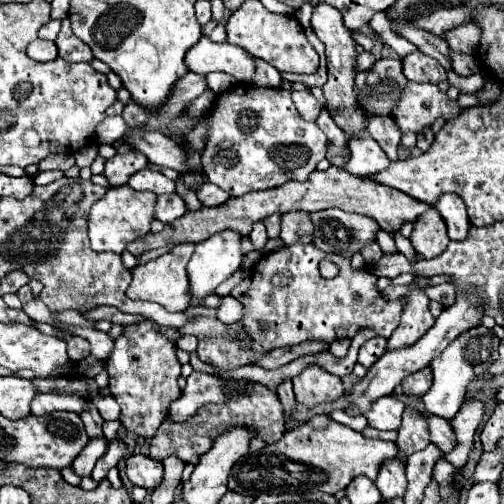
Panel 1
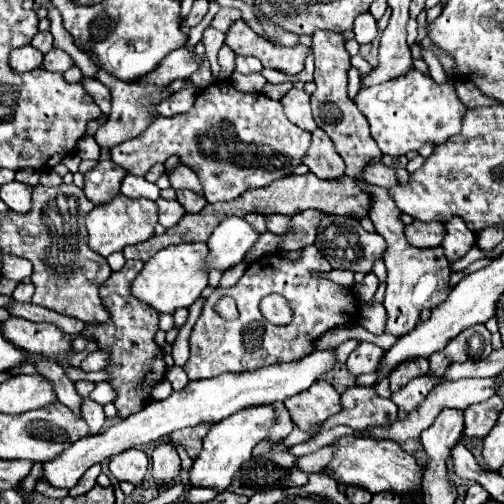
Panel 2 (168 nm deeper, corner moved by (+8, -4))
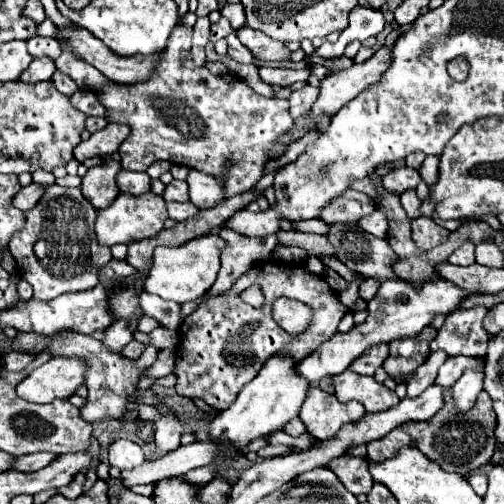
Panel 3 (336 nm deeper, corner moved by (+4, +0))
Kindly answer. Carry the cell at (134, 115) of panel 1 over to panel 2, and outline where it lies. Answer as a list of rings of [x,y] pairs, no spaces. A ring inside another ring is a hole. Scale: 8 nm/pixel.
[[[100,70],[96,78],[98,78],[104,86],[108,86],[108,90],[112,92],[112,110],[110,110],[110,116],[108,116],[106,124],[102,124],[102,126],[98,128],[98,132],[94,134],[96,142],[100,144],[100,148],[112,148],[112,146],[116,146],[116,144],[120,144],[120,142],[126,142],[126,140],[138,136],[138,134],[140,134],[142,130],[146,130],[146,128],[154,122],[154,118],[158,116],[156,106],[158,106],[162,100],[166,100],[166,98],[172,96],[172,92],[168,90],[168,86],[140,84],[140,82],[128,84],[128,82],[120,82],[120,80],[112,78],[110,74],[104,74],[104,70]]]

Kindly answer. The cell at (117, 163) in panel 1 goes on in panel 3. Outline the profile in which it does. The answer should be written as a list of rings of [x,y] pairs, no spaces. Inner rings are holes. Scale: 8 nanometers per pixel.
[[[106,160],[100,166],[90,168],[82,178],[82,194],[96,208],[102,210],[112,204],[112,200],[120,194],[116,186],[116,174],[120,172],[120,162]]]

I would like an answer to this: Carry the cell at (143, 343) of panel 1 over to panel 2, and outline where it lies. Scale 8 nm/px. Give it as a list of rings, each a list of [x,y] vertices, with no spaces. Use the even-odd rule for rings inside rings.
[[[126,260],[124,268],[120,272],[112,272],[108,282],[100,286],[100,298],[112,316],[108,322],[96,326],[94,338],[98,346],[110,354],[110,362],[104,372],[110,376],[110,386],[116,390],[114,406],[118,410],[118,418],[128,418],[152,402],[154,386],[166,376],[164,352],[154,342],[158,332],[158,312],[130,294],[130,282],[136,278],[142,266],[142,260]]]

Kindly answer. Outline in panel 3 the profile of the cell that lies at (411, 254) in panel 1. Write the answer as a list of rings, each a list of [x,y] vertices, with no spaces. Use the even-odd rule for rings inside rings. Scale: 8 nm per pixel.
[[[374,210],[372,214],[360,218],[358,226],[364,232],[368,232],[372,236],[378,236],[378,238],[386,238],[386,232],[388,232],[388,220],[386,220],[386,216],[380,210]]]

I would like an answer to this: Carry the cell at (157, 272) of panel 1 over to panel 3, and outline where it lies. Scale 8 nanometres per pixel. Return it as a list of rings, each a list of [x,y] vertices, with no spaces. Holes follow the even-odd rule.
[[[214,234],[200,236],[192,242],[186,242],[184,246],[176,246],[176,248],[158,246],[154,250],[154,262],[152,262],[150,274],[144,282],[144,290],[160,296],[164,300],[178,302],[178,304],[204,296],[210,290],[210,286],[214,284],[216,274],[220,270],[220,246],[226,246],[226,242]]]

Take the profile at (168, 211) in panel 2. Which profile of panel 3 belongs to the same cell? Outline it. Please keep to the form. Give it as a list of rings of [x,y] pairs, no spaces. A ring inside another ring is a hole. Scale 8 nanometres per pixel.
[[[166,202],[166,208],[168,208],[170,218],[174,218],[176,222],[188,220],[198,214],[198,208],[192,202]]]

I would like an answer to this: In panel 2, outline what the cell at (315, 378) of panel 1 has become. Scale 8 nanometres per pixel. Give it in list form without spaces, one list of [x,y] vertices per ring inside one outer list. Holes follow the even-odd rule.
[[[316,380],[308,390],[286,398],[284,404],[300,430],[308,430],[314,424],[324,422],[330,414],[342,410],[340,394],[326,380]]]

